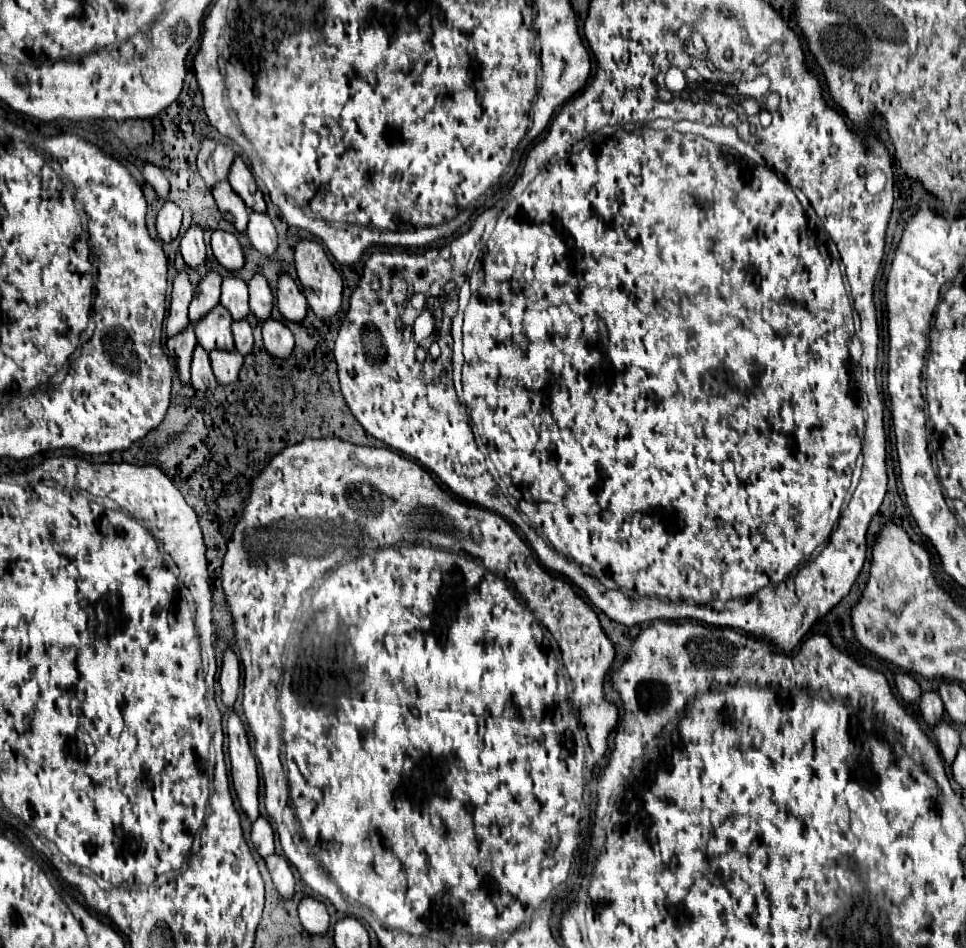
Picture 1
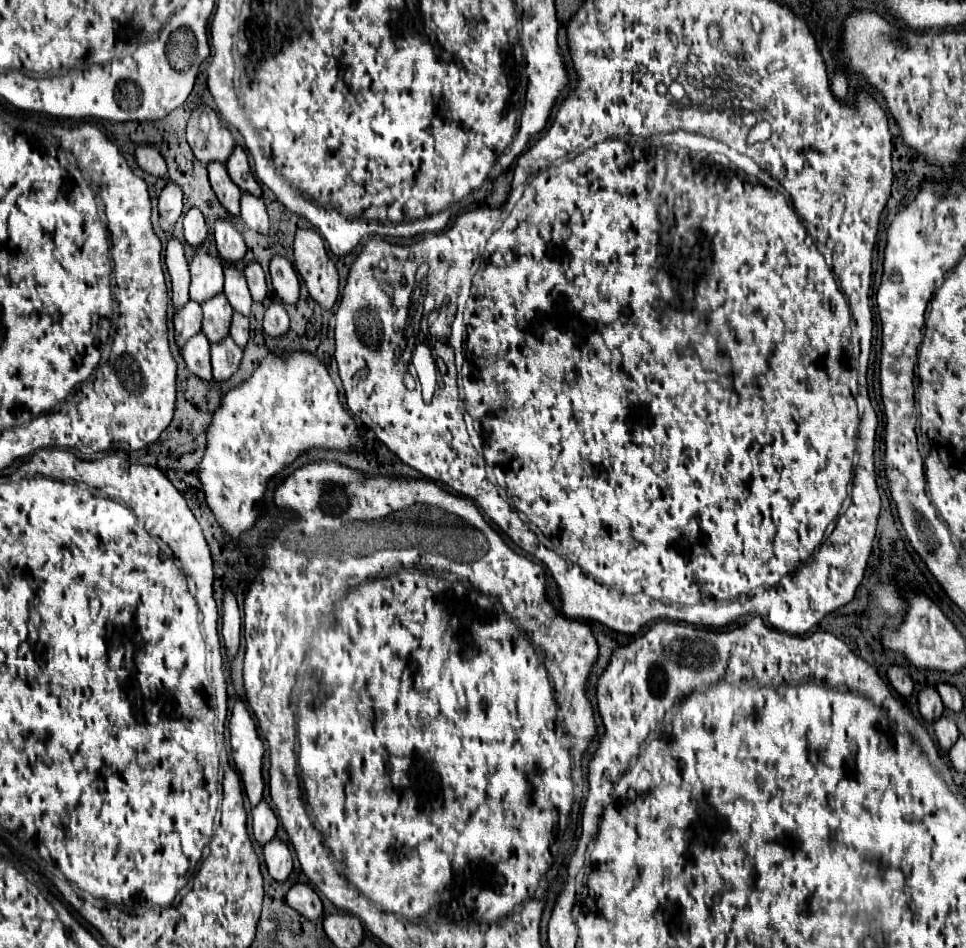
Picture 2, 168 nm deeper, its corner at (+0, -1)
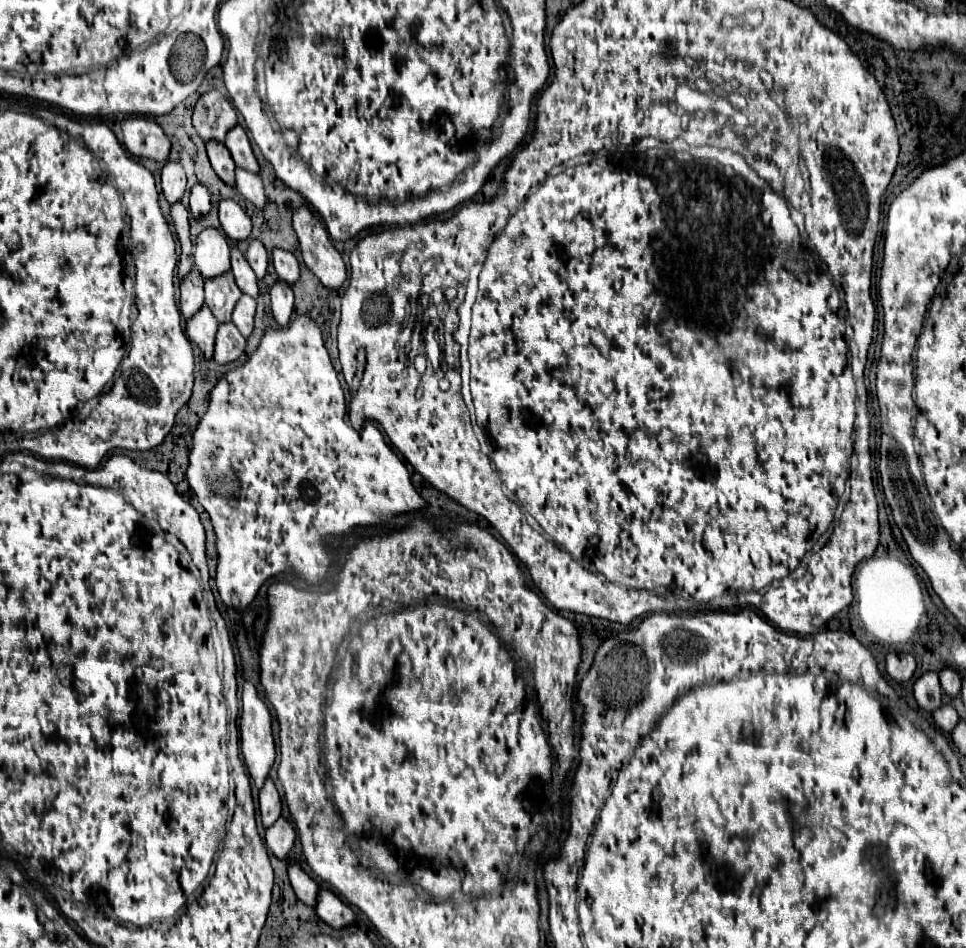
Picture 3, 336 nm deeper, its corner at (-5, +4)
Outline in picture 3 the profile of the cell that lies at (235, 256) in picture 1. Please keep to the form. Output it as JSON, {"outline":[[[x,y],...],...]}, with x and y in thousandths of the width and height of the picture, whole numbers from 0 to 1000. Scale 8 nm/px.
{"outline":[[[233,210],[233,212],[227,214],[227,233],[229,233],[233,248],[239,254],[254,254],[260,246],[260,231],[239,210]]]}

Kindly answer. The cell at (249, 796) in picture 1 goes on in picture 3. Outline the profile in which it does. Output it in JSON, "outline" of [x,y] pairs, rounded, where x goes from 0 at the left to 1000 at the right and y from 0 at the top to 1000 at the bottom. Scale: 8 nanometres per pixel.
{"outline":[[[260,720],[252,723],[249,731],[249,794],[258,818],[262,820],[266,832],[276,824],[278,811],[285,803],[285,782],[281,773],[281,754],[276,744],[266,735],[266,729]]]}

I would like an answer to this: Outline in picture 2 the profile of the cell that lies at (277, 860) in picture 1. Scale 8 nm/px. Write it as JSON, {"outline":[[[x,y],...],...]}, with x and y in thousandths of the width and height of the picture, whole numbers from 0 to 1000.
{"outline":[[[288,884],[280,886],[273,892],[273,905],[275,905],[277,920],[286,930],[294,930],[300,924],[300,920],[302,920],[302,901],[300,901],[298,892],[292,886],[288,886]]]}

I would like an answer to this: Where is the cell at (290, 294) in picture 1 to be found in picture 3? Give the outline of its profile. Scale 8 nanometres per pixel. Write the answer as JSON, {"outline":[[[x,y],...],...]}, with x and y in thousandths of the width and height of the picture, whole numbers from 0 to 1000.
{"outline":[[[283,263],[283,282],[289,294],[293,294],[299,301],[305,301],[310,296],[310,275],[301,265]]]}

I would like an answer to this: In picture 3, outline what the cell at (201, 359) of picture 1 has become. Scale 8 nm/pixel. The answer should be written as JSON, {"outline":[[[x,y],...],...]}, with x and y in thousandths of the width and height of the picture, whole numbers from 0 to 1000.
{"outline":[[[214,322],[206,330],[202,330],[200,336],[196,336],[194,345],[192,345],[194,355],[208,368],[208,372],[210,372],[210,377],[214,381],[220,379],[220,366],[223,366],[225,345],[227,345],[227,341],[220,334],[220,330],[216,330]]]}

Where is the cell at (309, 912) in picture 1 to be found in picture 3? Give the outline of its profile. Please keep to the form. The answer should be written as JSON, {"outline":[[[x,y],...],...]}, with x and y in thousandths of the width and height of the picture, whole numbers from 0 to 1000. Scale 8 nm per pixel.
{"outline":[[[299,910],[299,929],[301,929],[301,934],[303,934],[305,944],[307,944],[310,950],[314,950],[320,957],[328,955],[330,934],[307,910]]]}

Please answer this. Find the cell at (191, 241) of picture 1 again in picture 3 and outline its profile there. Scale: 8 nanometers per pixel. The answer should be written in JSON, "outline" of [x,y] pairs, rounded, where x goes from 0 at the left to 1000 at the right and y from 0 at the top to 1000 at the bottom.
{"outline":[[[202,195],[202,197],[198,199],[198,218],[196,218],[198,227],[200,227],[202,231],[210,231],[210,229],[214,229],[216,220],[218,220],[218,214],[216,214],[216,204],[214,204],[214,199],[212,199],[210,195]]]}

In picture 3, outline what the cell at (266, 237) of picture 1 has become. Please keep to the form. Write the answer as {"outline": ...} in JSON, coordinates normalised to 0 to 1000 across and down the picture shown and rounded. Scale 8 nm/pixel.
{"outline":[[[245,178],[245,201],[258,210],[260,214],[264,214],[266,220],[272,220],[276,214],[274,201],[272,201],[272,193],[268,185],[262,182],[254,182],[252,178]]]}

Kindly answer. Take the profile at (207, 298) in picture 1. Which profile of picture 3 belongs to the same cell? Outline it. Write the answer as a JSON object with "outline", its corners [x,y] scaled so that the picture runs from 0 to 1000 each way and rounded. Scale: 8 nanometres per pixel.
{"outline":[[[212,242],[202,256],[202,284],[210,294],[220,294],[237,286],[237,256],[225,242]]]}

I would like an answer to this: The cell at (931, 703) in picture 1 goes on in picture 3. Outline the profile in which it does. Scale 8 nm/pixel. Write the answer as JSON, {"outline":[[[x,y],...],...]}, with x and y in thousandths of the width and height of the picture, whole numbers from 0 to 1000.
{"outline":[[[958,710],[947,718],[947,737],[951,742],[953,748],[966,752],[974,746],[976,739],[976,731],[974,731],[974,723],[972,723],[972,712],[970,710]]]}

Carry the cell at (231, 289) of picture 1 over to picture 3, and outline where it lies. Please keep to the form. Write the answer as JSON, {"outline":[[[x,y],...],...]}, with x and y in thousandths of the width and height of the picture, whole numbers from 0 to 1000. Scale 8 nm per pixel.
{"outline":[[[239,263],[239,288],[243,292],[243,299],[247,301],[247,305],[254,311],[260,311],[266,315],[268,307],[266,307],[266,292],[262,288],[262,284],[258,282],[254,269],[247,263]]]}

